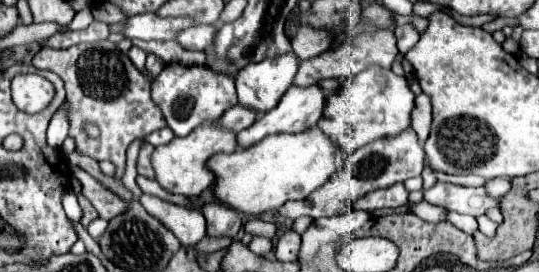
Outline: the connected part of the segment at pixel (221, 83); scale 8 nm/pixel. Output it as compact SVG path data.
M168 64L152 82L152 100L162 110L170 130L176 136L186 136L196 126L216 122L228 108L238 104L234 80L230 76L214 74L202 66Z

